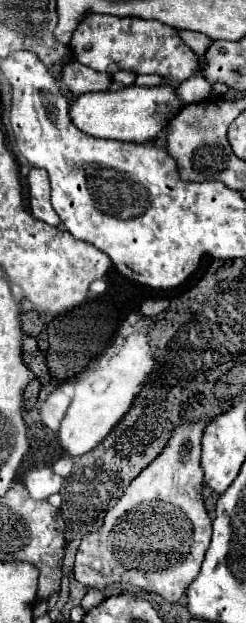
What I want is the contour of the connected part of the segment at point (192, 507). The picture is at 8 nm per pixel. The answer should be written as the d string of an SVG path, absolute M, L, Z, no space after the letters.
M196 422L186 424L182 432L174 432L174 440L170 440L166 452L162 452L162 456L158 456L150 468L144 468L134 484L130 484L130 490L126 490L126 496L122 496L122 500L110 508L104 520L104 528L82 540L74 562L76 582L98 590L112 582L128 582L148 592L154 590L168 602L182 600L186 588L200 572L200 564L204 560L204 552L210 546L212 534L212 520L204 508L204 498L200 492L204 478L200 468L200 438L204 428L204 422Z

